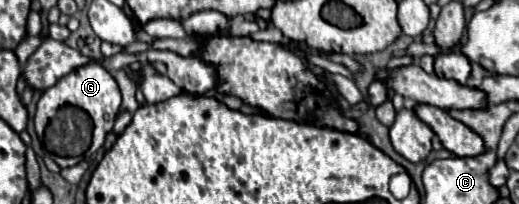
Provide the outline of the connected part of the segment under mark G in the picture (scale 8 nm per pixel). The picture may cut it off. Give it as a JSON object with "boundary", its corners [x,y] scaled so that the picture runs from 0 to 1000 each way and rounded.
{"boundary":[[[170,309],[170,319],[158,319],[158,328],[146,328],[146,348],[135,348],[131,368],[123,368],[119,387],[112,387],[108,417],[100,417],[96,436],[89,436],[73,495],[73,534],[69,534],[69,574],[66,574],[66,603],[69,603],[69,652],[73,672],[85,662],[85,632],[89,632],[89,603],[92,583],[100,583],[108,564],[108,544],[119,525],[119,505],[131,505],[131,515],[143,515],[143,525],[154,525],[162,534],[173,574],[181,574],[181,711],[177,711],[177,740],[189,740],[200,701],[200,672],[208,652],[216,652],[216,623],[220,623],[220,593],[231,554],[231,505],[235,505],[235,475],[231,475],[231,436],[220,397],[220,377],[193,319],[193,309]]]}

